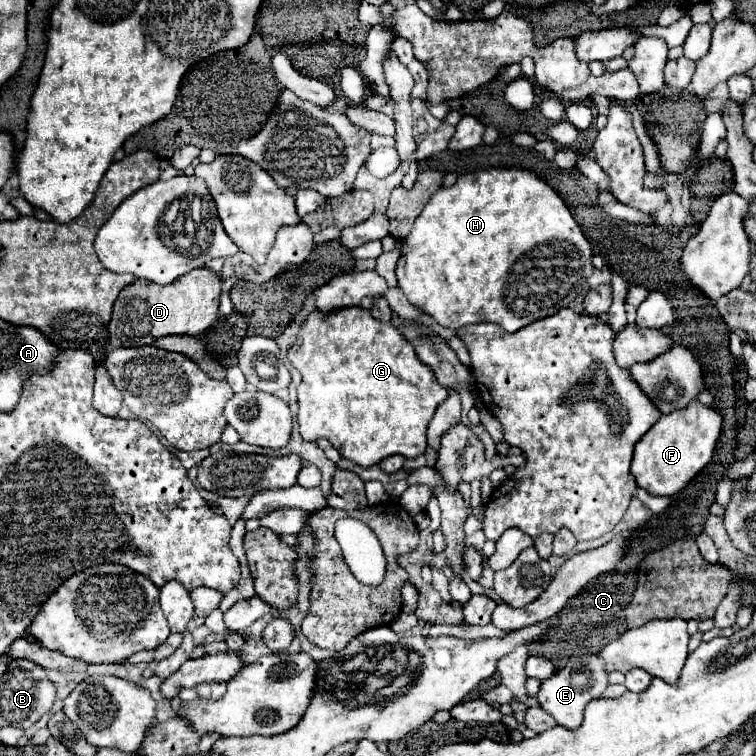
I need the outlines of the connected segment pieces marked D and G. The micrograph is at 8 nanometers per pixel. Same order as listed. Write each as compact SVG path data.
M195 268L167 286L159 286L149 280L135 280L125 286L115 300L115 324L109 328L109 340L115 348L137 348L149 344L149 338L169 334L197 336L219 318L219 296L221 280L209 268Z
M349 306L323 314L315 308L301 324L295 344L287 350L287 358L303 378L297 388L297 420L305 440L327 438L343 458L365 468L393 454L401 454L405 458L425 454L429 422L441 400L449 396L449 390L437 382L433 370L417 358L413 346L391 322L375 320L371 312L361 306Z

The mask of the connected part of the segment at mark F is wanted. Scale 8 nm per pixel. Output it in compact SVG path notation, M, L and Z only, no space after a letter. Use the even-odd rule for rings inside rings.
M691 400L685 408L663 414L635 444L631 474L637 486L653 496L673 496L683 490L685 484L709 464L717 446L721 422L721 414L699 400Z

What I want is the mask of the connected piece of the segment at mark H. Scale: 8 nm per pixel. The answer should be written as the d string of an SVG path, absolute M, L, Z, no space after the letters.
M487 168L481 172L471 172L461 176L453 186L449 188L441 188L437 190L431 200L425 204L423 212L417 216L411 234L403 240L401 244L401 258L397 262L397 282L399 288L405 292L405 296L409 298L409 302L417 304L419 308L423 308L425 312L429 312L439 324L459 330L463 326L471 326L471 324L481 324L481 322L495 322L499 326L503 326L507 332L515 332L535 320L541 320L545 316L551 316L555 312L559 312L561 308L569 308L569 304L587 290L587 280L593 274L593 250L591 244L587 242L587 238L583 236L579 224L573 220L567 204L561 200L561 196L545 182L541 180L535 172L529 170L521 170L521 168Z

